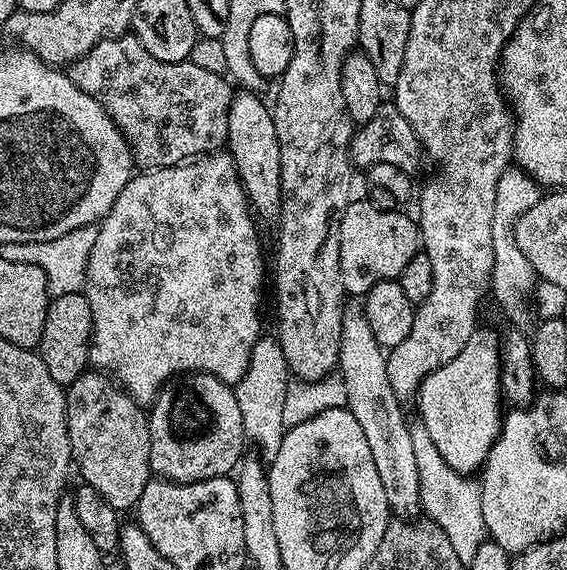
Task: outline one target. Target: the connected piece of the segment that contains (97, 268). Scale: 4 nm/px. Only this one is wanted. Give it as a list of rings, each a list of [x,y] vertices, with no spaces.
[[[227,151],[210,152],[206,156],[193,158],[183,164],[137,171],[132,180],[126,182],[126,186],[122,186],[122,194],[114,198],[114,206],[110,206],[110,210],[100,221],[98,239],[94,242],[94,250],[90,250],[90,262],[86,262],[86,278],[82,291],[90,302],[92,315],[89,365],[93,369],[107,372],[128,396],[141,406],[151,405],[160,389],[173,376],[185,372],[209,372],[214,378],[235,386],[242,378],[242,374],[246,374],[256,341],[262,335],[260,307],[264,304],[264,248],[260,245],[256,224],[258,225],[257,217],[248,207],[244,187]]]

